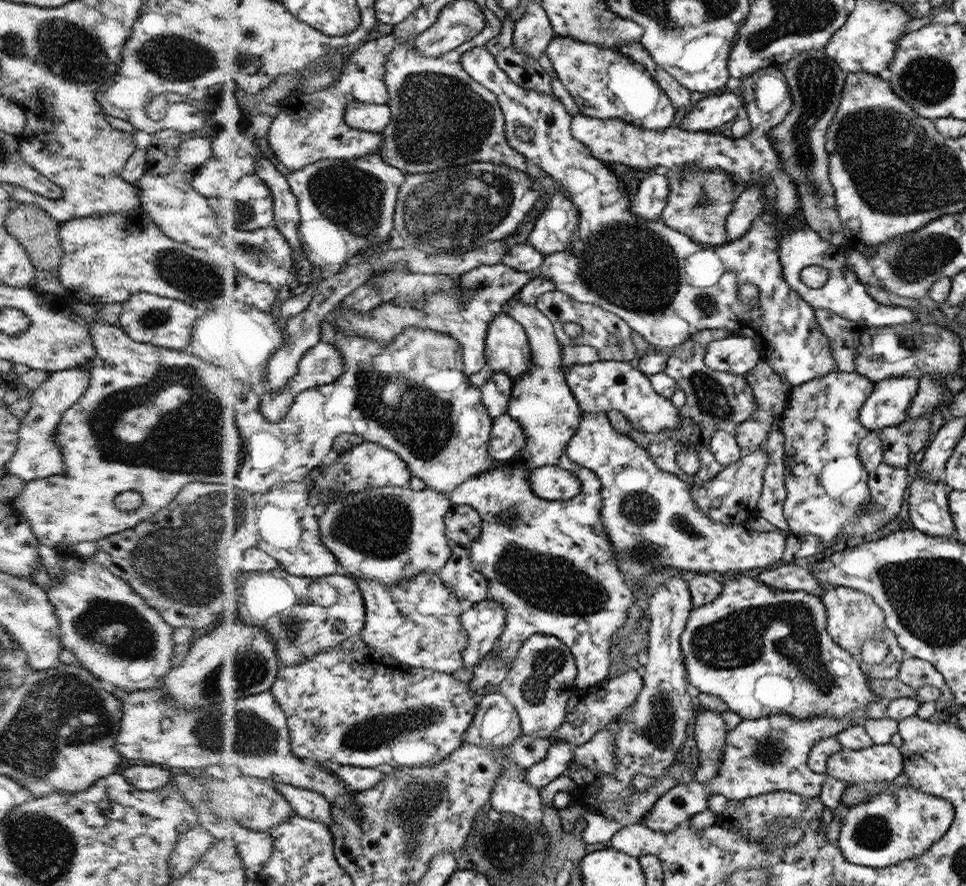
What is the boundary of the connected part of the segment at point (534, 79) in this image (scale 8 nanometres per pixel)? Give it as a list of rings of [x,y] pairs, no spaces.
[[[510,17],[502,21],[500,34],[491,38],[484,46],[495,55],[495,61],[506,71],[512,82],[526,90],[550,95],[550,75],[538,64],[538,60],[514,48],[515,24]]]

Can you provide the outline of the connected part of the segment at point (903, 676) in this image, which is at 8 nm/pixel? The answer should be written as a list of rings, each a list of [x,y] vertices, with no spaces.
[[[907,655],[899,666],[897,677],[916,691],[927,684],[939,689],[945,683],[942,673],[932,663]]]

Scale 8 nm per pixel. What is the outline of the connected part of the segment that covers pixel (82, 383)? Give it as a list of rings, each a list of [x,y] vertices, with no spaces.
[[[86,362],[68,370],[49,374],[46,381],[30,392],[31,407],[21,419],[19,442],[16,452],[8,461],[8,472],[28,482],[65,471],[63,454],[56,443],[56,430],[63,414],[86,392],[89,377],[90,364]]]

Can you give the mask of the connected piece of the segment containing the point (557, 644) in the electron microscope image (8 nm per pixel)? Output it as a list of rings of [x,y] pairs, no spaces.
[[[538,633],[531,635],[523,642],[517,657],[511,662],[510,672],[507,674],[506,680],[498,686],[498,692],[502,693],[515,705],[524,735],[550,739],[554,738],[554,732],[558,733],[560,726],[562,726],[568,715],[568,700],[578,692],[578,688],[575,686],[577,676],[578,664],[575,662],[575,657],[568,645],[562,639],[556,638],[556,635]]]

